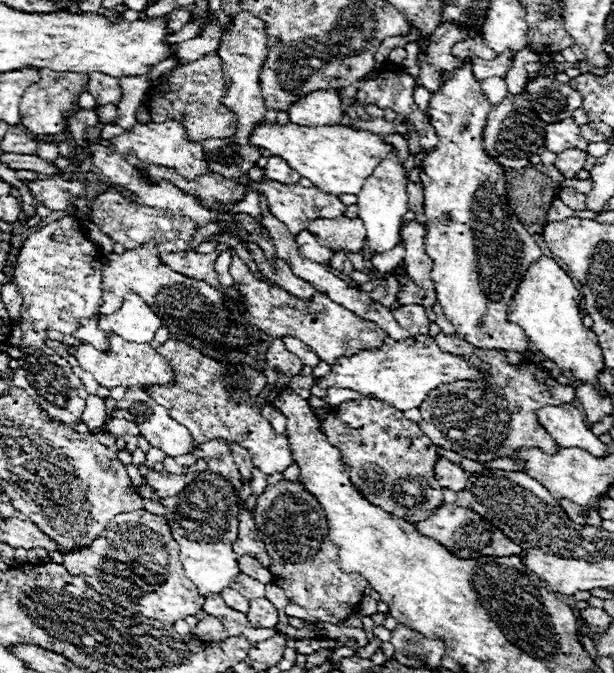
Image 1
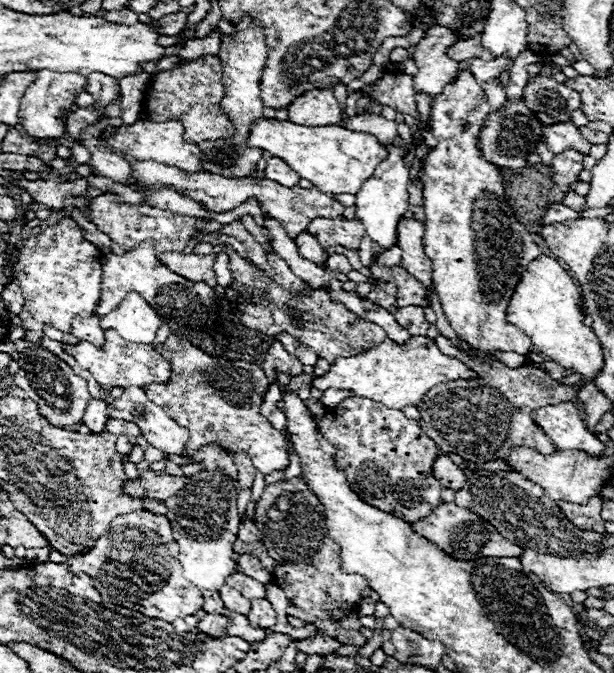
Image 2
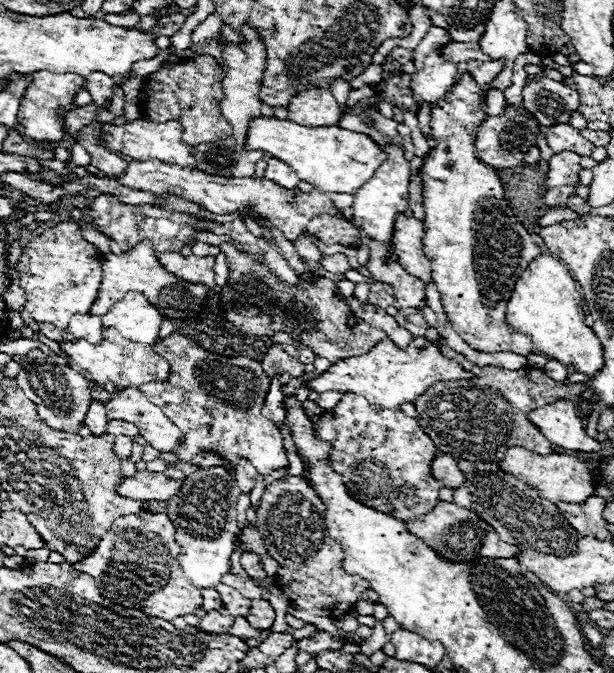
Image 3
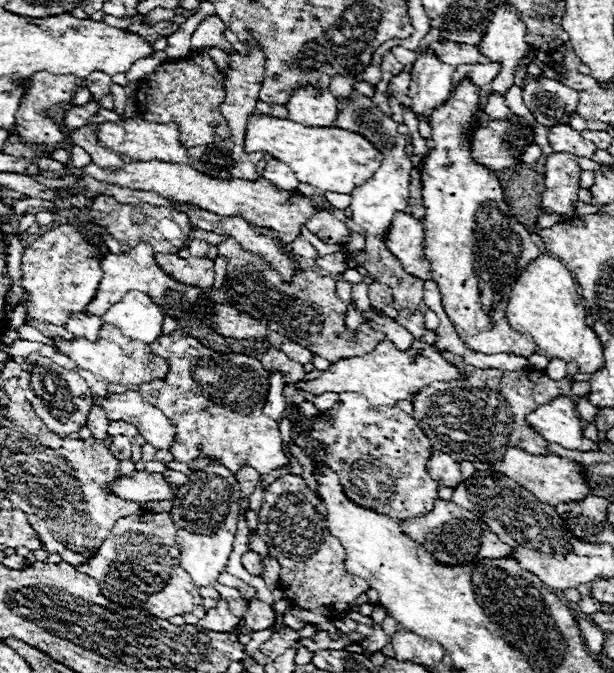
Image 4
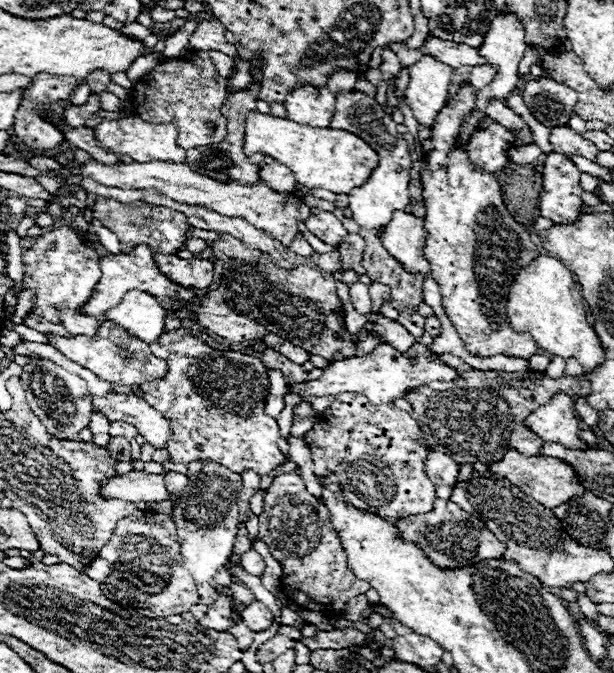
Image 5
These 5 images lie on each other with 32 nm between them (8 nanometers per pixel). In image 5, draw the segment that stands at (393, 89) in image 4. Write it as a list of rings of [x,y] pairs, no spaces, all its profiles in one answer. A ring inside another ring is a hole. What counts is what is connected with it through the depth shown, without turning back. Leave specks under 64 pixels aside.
[[[402,68],[396,76],[396,96],[398,98],[404,98],[404,90],[406,90],[408,82],[410,82],[410,72],[408,72],[408,68]]]

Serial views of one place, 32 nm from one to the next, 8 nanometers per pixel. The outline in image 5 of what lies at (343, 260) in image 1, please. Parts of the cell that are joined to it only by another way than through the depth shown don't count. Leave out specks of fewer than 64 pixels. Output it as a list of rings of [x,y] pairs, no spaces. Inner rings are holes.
[[[332,250],[332,252],[328,252],[328,254],[318,254],[318,252],[314,252],[312,256],[310,256],[310,262],[314,264],[314,266],[318,266],[318,268],[324,268],[324,272],[338,272],[340,270],[340,254],[336,252],[336,250]]]

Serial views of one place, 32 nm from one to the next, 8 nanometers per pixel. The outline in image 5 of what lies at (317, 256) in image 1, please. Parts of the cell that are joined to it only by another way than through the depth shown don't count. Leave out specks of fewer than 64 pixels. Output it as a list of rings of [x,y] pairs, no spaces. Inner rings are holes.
[[[300,232],[296,234],[296,240],[292,240],[290,250],[292,250],[292,252],[296,252],[296,254],[300,254],[300,256],[306,256],[306,258],[314,252],[314,250],[312,250],[312,246],[308,244],[308,240],[306,240]]]

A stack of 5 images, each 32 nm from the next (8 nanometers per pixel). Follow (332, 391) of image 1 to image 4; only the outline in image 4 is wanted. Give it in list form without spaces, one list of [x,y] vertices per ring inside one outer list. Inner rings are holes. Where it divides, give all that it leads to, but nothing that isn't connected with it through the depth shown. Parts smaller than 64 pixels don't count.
[[[322,394],[322,396],[316,396],[312,402],[320,412],[324,412],[324,410],[332,408],[336,404],[336,400],[338,400],[338,394]]]

